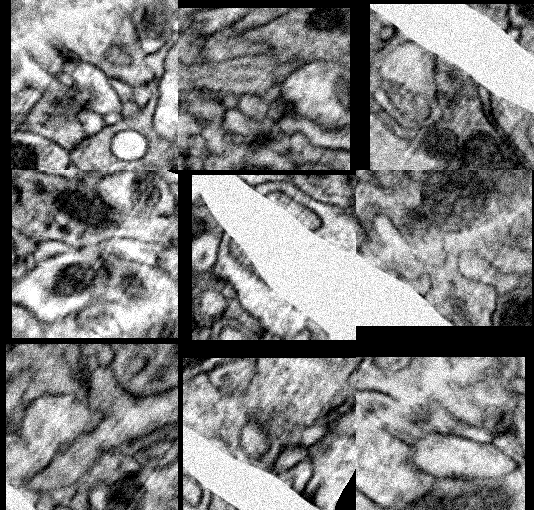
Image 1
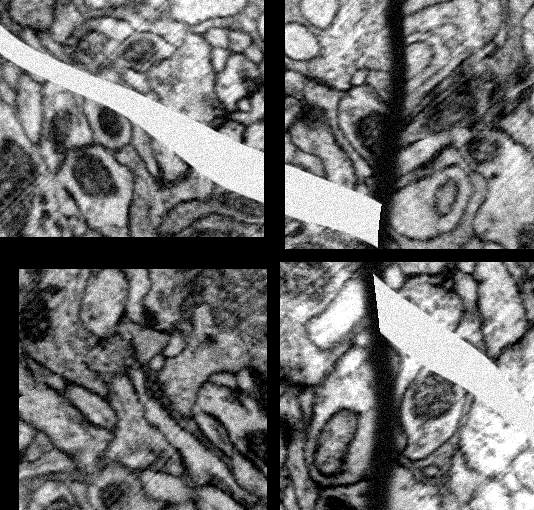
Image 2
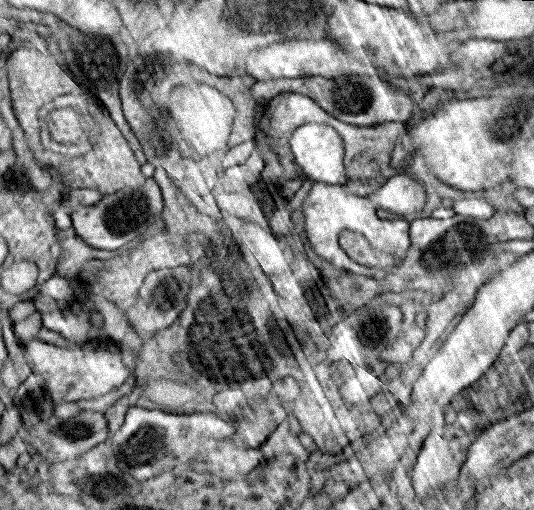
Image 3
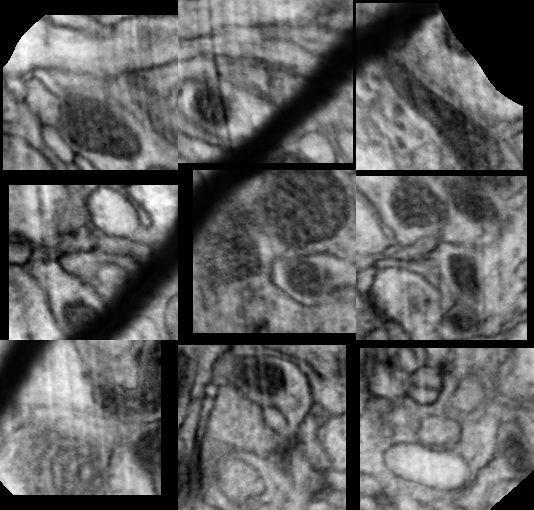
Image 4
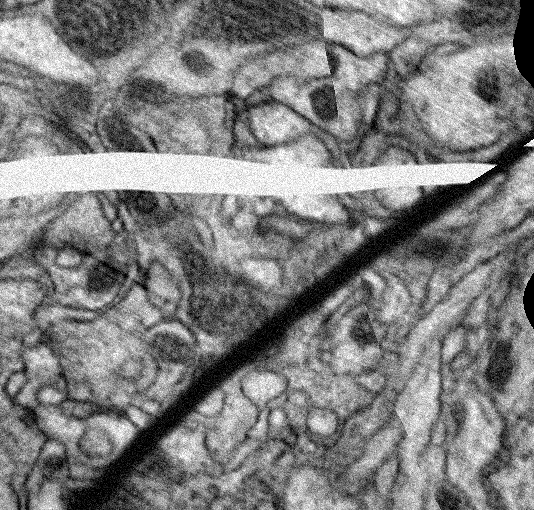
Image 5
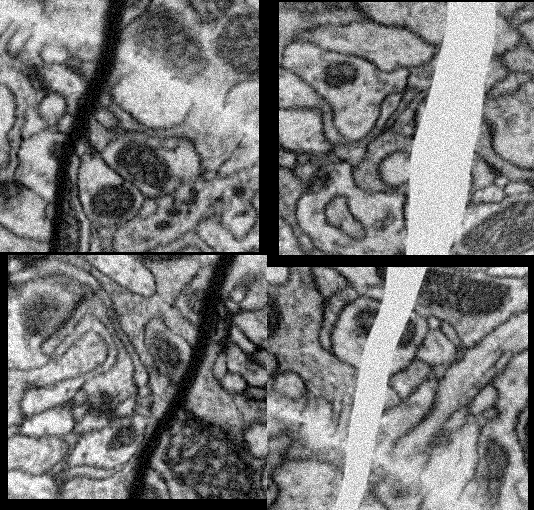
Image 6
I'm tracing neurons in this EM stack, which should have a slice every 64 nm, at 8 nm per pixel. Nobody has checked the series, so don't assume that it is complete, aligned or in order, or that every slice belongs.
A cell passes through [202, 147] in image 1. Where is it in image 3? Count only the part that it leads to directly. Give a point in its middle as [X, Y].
[335, 375]

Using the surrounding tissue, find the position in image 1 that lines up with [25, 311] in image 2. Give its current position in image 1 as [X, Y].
[345, 13]

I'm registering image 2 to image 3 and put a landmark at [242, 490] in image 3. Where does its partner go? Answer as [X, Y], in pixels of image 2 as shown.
[73, 326]

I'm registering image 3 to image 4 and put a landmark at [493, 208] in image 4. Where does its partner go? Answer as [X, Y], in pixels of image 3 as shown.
[98, 497]

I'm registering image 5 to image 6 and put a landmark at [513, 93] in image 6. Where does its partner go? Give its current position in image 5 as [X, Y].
[443, 66]

